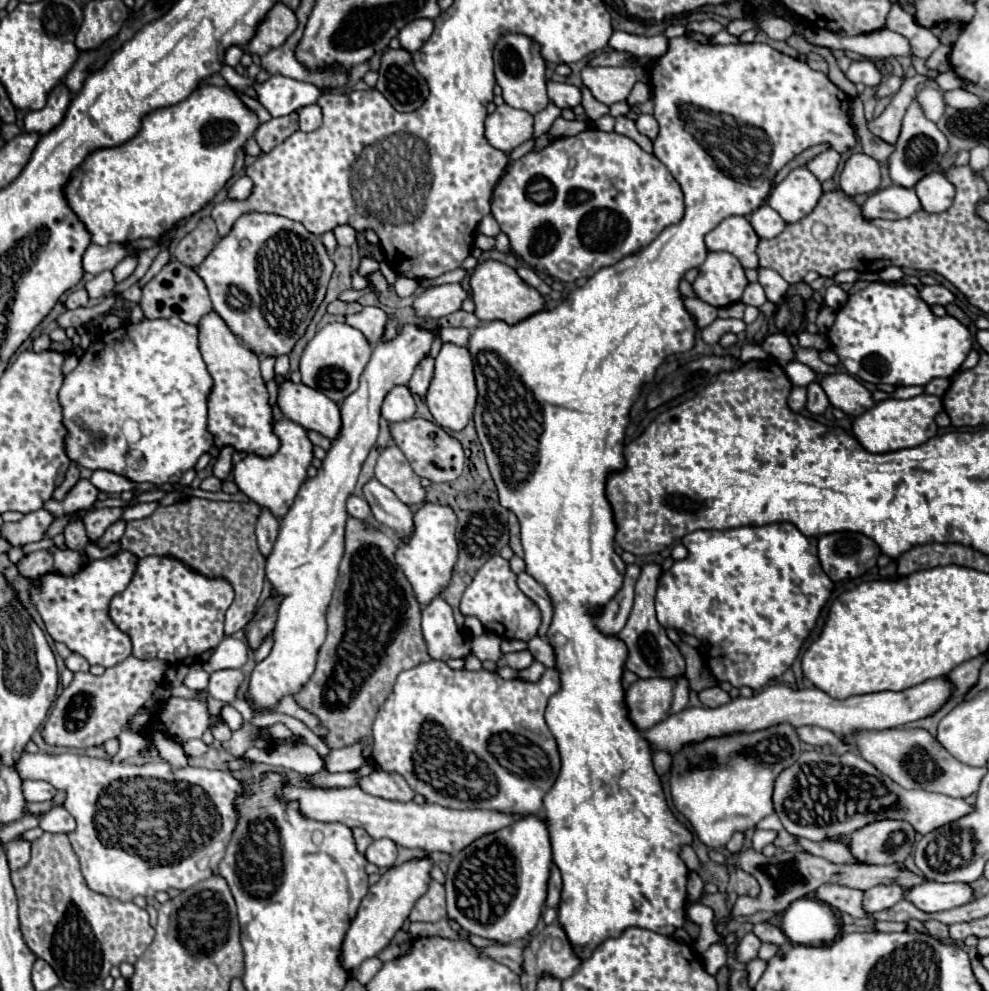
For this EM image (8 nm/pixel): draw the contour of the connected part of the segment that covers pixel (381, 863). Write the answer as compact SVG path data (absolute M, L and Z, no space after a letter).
M378 838L370 844L370 848L366 850L364 856L368 862L376 864L378 868L390 868L396 862L398 846L390 838Z

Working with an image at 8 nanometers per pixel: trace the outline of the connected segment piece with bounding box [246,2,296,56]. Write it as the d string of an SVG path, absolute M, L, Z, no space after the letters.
M282 2L274 4L266 18L258 24L256 34L246 44L246 50L250 54L264 56L270 48L280 46L292 32L296 30L296 16L290 8L286 8Z

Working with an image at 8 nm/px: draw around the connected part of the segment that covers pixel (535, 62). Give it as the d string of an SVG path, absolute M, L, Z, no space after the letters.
M504 34L496 42L494 48L494 64L496 64L496 82L502 88L504 102L512 108L522 108L530 114L536 114L548 106L546 94L546 64L540 56L540 46L522 34Z

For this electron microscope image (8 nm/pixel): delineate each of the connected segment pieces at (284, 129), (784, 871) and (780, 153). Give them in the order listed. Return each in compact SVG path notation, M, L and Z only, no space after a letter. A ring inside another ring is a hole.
M292 112L290 116L272 118L264 124L260 124L258 130L254 132L254 136L256 136L256 142L260 144L262 152L270 152L274 146L282 144L296 130L298 130L298 114Z
M746 848L738 854L732 854L726 858L728 864L734 864L736 868L752 874L762 888L762 894L758 894L756 898L738 898L736 908L738 908L738 916L750 916L756 914L760 910L768 910L768 912L784 912L794 900L804 898L808 894L812 894L820 884L824 882L832 882L838 886L848 886L848 888L858 888L858 890L868 890L876 884L898 884L904 890L912 888L916 884L926 882L926 878L922 874L914 874L908 868L900 868L898 864L890 864L890 866L862 866L862 864L832 864L820 856L808 854L808 852L782 852L776 854L774 858L766 858L760 852L756 852L754 848Z
M690 32L686 36L670 38L668 40L668 50L660 58L652 60L646 66L646 74L648 74L648 84L650 84L650 90L652 90L654 118L660 124L660 132L652 140L654 156L668 168L668 172L674 176L674 180L680 184L680 188L684 192L684 204L686 204L684 218L678 224L666 226L658 234L658 238L654 242L650 242L646 248L640 248L638 254L630 254L630 256L622 258L618 264L598 270L592 278L588 278L588 282L582 288L572 290L556 308L536 312L534 316L528 316L526 320L520 320L518 324L506 324L504 320L482 322L472 332L470 342L468 342L468 350L470 350L472 360L474 360L474 374L478 378L478 400L476 400L476 408L474 408L474 424L476 424L478 440L482 444L482 448L484 448L488 468L490 468L494 484L498 488L500 504L504 508L512 510L520 520L526 572L546 588L546 592L548 592L548 596L550 596L550 600L554 604L554 618L552 618L552 624L550 624L546 636L548 636L548 640L550 640L550 644L554 648L554 654L556 654L556 666L554 668L560 674L560 690L548 700L544 718L546 718L546 724L548 724L552 736L558 742L562 768L560 768L560 774L558 774L554 786L544 796L544 814L546 814L546 820L548 820L554 864L560 868L562 880L564 880L562 900L560 900L560 908L558 908L558 924L566 930L568 940L572 942L572 946L574 946L574 950L578 952L580 958L588 958L592 954L592 950L600 942L604 942L610 936L620 936L630 926L654 930L654 932L660 932L660 934L666 934L666 936L670 936L678 928L682 928L688 868L682 862L682 858L678 856L678 850L680 850L682 844L692 842L692 834L672 816L672 812L670 812L670 808L666 804L660 778L658 778L658 774L654 772L654 766L652 766L650 742L642 736L642 732L628 718L628 708L626 708L626 702L624 702L626 690L622 688L622 672L624 672L624 662L626 662L626 656L628 656L626 644L622 644L622 640L618 636L608 636L608 634L604 634L604 632L600 632L596 628L596 612L600 608L604 608L616 596L616 592L622 588L622 580L624 580L624 572L626 572L626 564L614 552L616 524L614 524L612 508L610 508L610 504L606 500L604 488L606 488L608 474L616 472L616 470L622 470L624 464L626 464L622 448L624 448L624 430L626 430L626 424L628 424L628 412L630 412L634 400L640 396L642 386L646 382L654 380L654 374L656 374L658 366L670 354L688 352L696 342L694 338L696 338L698 326L696 326L694 316L684 306L684 298L682 298L682 294L678 290L678 284L680 284L680 280L684 278L684 274L690 268L698 268L706 260L708 250L706 250L706 244L704 244L704 236L710 230L714 230L724 218L728 218L728 216L748 216L750 212L760 208L766 202L768 194L770 194L776 172L786 162L796 158L802 150L806 150L806 148L810 148L814 144L830 142L832 148L842 154L842 152L854 148L854 144L856 144L856 132L854 132L854 128L850 124L850 116L848 116L850 98L838 86L834 86L828 80L826 74L812 70L806 62L802 62L798 58L790 58L790 56L770 48L768 44L758 44L758 42L752 42L752 44L726 44L726 46L724 44L710 44L708 36L698 34L698 32ZM498 366L506 368L512 378L498 378ZM556 632L566 636L566 640L568 640L566 646L556 646L554 644L554 634Z

